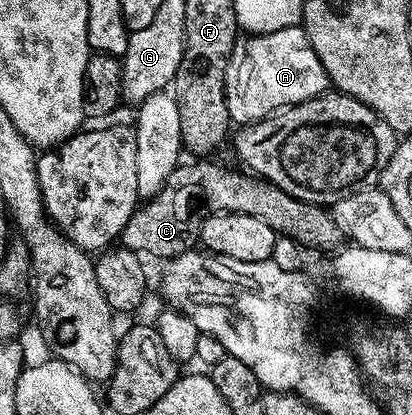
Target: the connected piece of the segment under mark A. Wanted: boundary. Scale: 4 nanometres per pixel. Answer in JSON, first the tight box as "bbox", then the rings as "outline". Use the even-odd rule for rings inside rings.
{"bbox":[225,27,329,126],"outline":[[[304,27],[284,28],[262,36],[245,34],[238,39],[237,45],[233,48],[225,75],[225,97],[229,118],[237,126],[253,124],[290,104],[298,104],[320,96],[329,87],[327,70],[323,70],[323,62],[319,62]]]}

